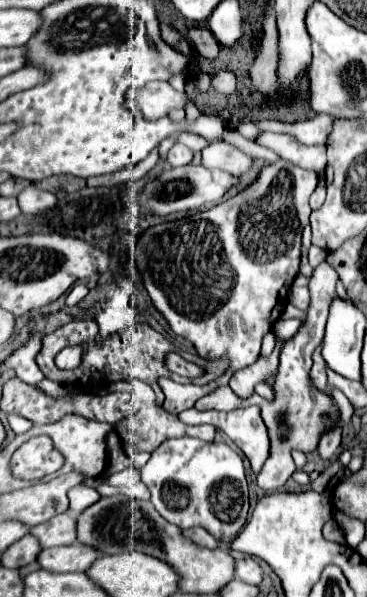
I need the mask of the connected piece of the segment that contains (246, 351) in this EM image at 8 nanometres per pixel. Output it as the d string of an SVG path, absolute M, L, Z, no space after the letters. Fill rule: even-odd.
M280 158L264 164L256 180L234 198L182 220L152 226L140 236L136 264L154 306L178 336L194 344L198 356L228 360L226 372L204 386L159 378L166 394L164 410L180 414L192 408L198 398L228 384L236 368L258 360L262 338L286 308L288 290L300 270L300 236L312 212L308 198L316 184L314 170Z

